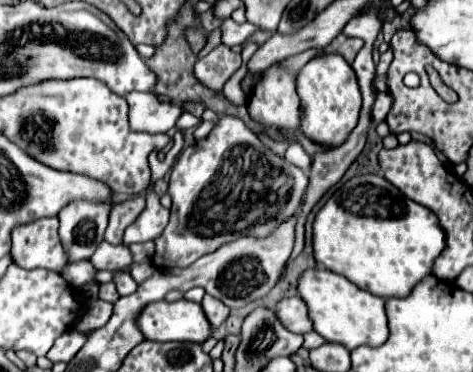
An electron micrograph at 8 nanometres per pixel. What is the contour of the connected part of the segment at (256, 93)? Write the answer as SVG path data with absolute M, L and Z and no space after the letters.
M281 67L263 71L261 81L255 85L249 99L249 115L265 127L299 127L299 97L295 91L295 77Z

